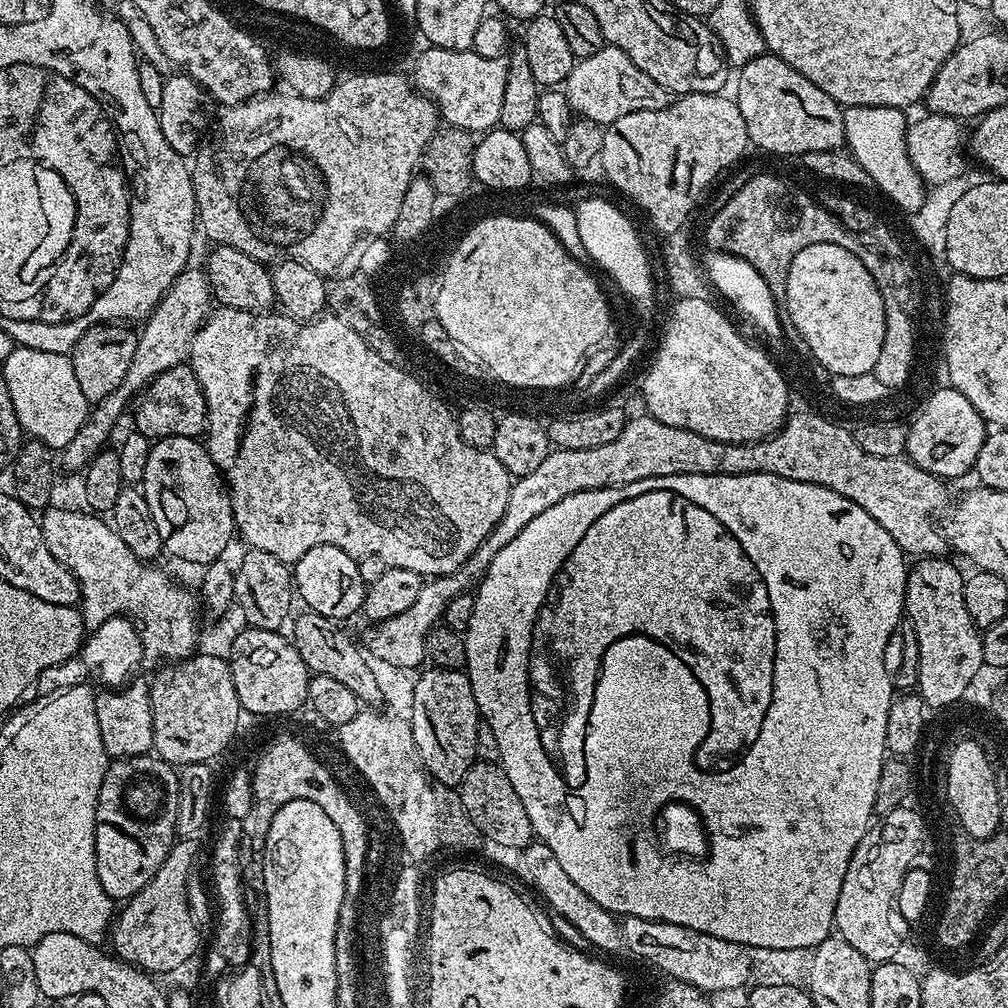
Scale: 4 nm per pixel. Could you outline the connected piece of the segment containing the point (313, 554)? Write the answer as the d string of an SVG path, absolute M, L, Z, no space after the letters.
M323 544L322 546L314 546L314 550L306 550L306 554L302 554L302 558L294 565L294 588L299 599L301 596L308 603L305 605L311 611L317 612L320 616L333 622L344 622L347 616L352 616L355 612L357 615L364 607L366 585L362 582L362 574L358 574L356 562L357 557L346 554L346 550L338 550L338 546Z

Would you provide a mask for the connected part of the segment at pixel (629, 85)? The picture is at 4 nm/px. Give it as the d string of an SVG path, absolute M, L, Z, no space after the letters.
M611 46L598 50L598 54L590 54L590 58L577 60L566 81L566 91L573 113L580 115L581 112L586 119L593 120L599 126L613 124L618 118L634 114L638 110L662 110L670 102L666 86L658 86L658 82L654 82L650 74L642 74L642 70L638 70L638 66L634 66L634 62L630 62L630 58L626 58L622 50Z

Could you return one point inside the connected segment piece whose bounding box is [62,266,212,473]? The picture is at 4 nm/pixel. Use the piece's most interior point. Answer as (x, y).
(167, 333)

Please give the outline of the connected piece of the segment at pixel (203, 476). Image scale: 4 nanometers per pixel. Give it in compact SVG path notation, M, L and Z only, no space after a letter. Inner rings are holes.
M166 437L159 446L151 449L152 489L147 489L146 495L153 512L162 518L158 534L164 543L163 551L188 564L213 564L225 555L236 527L225 481L199 439Z

